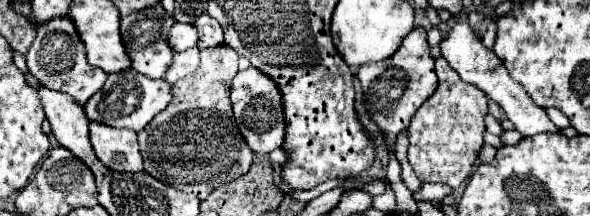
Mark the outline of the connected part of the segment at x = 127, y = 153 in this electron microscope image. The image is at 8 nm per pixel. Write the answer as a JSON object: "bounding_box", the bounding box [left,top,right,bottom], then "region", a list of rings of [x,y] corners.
{"bounding_box":[90,121,144,173],"region":[[[90,121],[90,141],[96,157],[112,171],[136,173],[144,169],[136,133],[132,129],[114,129],[110,125]]]}

